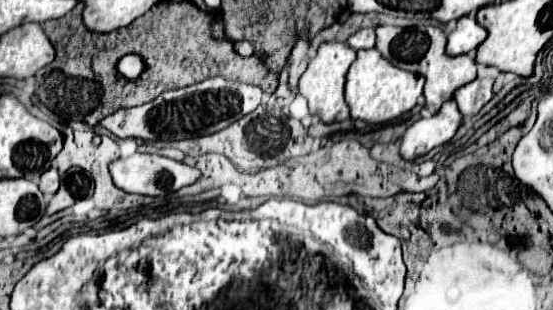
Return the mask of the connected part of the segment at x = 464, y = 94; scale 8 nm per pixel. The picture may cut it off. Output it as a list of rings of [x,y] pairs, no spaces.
[[[491,76],[477,78],[457,90],[453,98],[459,104],[459,110],[463,116],[475,116],[493,98],[493,82],[495,78]]]

